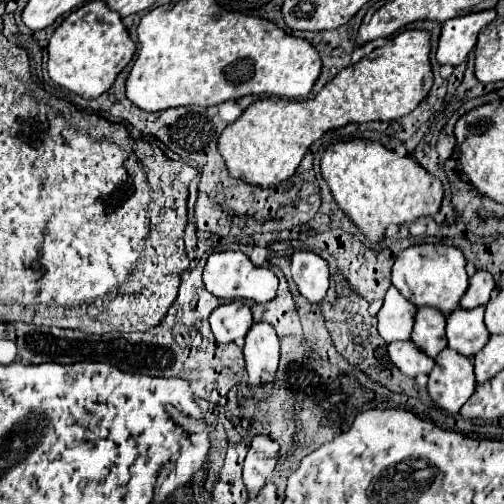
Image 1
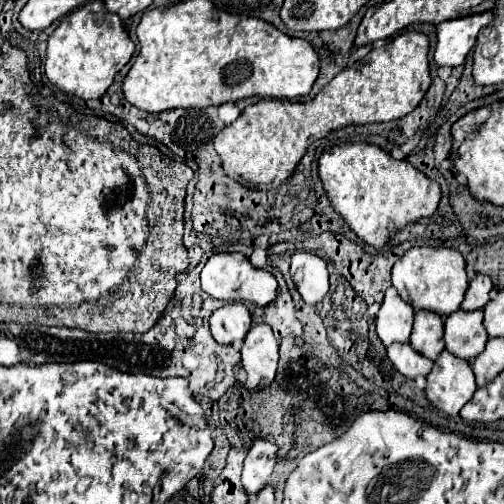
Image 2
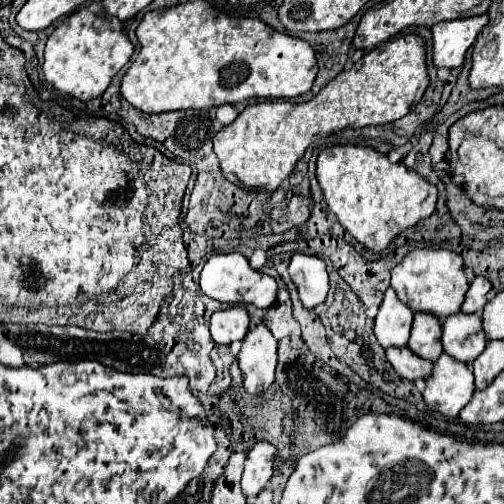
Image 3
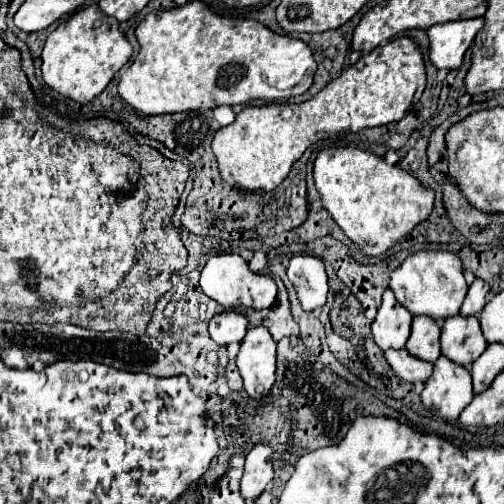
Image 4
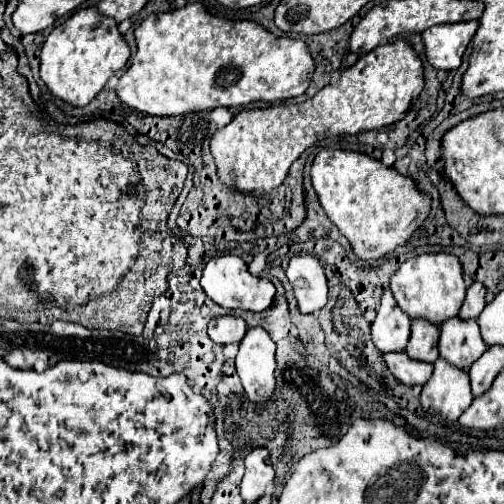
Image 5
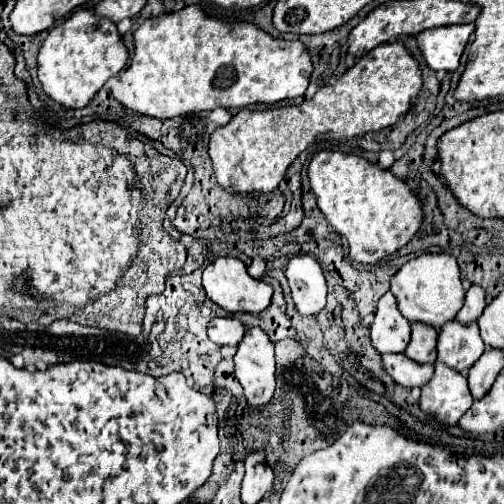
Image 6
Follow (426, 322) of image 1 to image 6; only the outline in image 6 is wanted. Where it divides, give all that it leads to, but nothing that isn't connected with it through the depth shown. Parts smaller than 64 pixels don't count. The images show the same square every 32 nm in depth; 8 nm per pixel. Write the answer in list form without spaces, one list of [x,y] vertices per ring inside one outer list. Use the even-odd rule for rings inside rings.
[[[412,324],[412,340],[406,348],[406,356],[414,362],[428,364],[436,360],[436,328],[424,328],[424,324]]]

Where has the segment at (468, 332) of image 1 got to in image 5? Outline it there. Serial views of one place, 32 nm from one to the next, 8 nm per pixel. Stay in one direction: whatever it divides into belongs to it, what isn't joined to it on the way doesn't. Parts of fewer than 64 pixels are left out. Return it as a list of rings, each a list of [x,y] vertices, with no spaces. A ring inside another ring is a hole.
[[[454,316],[452,320],[446,320],[440,330],[440,358],[448,360],[452,366],[470,370],[470,364],[488,348],[476,320],[460,320]]]

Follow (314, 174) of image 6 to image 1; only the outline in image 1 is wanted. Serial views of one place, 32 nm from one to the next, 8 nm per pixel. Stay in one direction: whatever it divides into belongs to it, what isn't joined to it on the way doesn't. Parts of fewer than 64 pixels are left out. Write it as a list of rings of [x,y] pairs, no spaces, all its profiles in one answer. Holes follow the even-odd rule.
[[[348,140],[336,142],[326,148],[322,156],[322,176],[326,178],[338,206],[354,220],[354,224],[372,240],[378,242],[390,224],[406,224],[422,216],[432,216],[440,210],[444,188],[442,182],[430,174],[422,164],[418,164],[410,154],[398,156],[394,150],[388,150],[380,142],[374,140]]]

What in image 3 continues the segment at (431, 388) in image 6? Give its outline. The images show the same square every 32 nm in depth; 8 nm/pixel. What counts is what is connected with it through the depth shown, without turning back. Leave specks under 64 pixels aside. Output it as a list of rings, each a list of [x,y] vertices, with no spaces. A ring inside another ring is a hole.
[[[442,352],[434,362],[432,374],[426,378],[426,404],[448,418],[456,418],[458,412],[472,400],[472,394],[474,376],[468,364],[460,364],[460,360],[452,360],[452,356]]]

